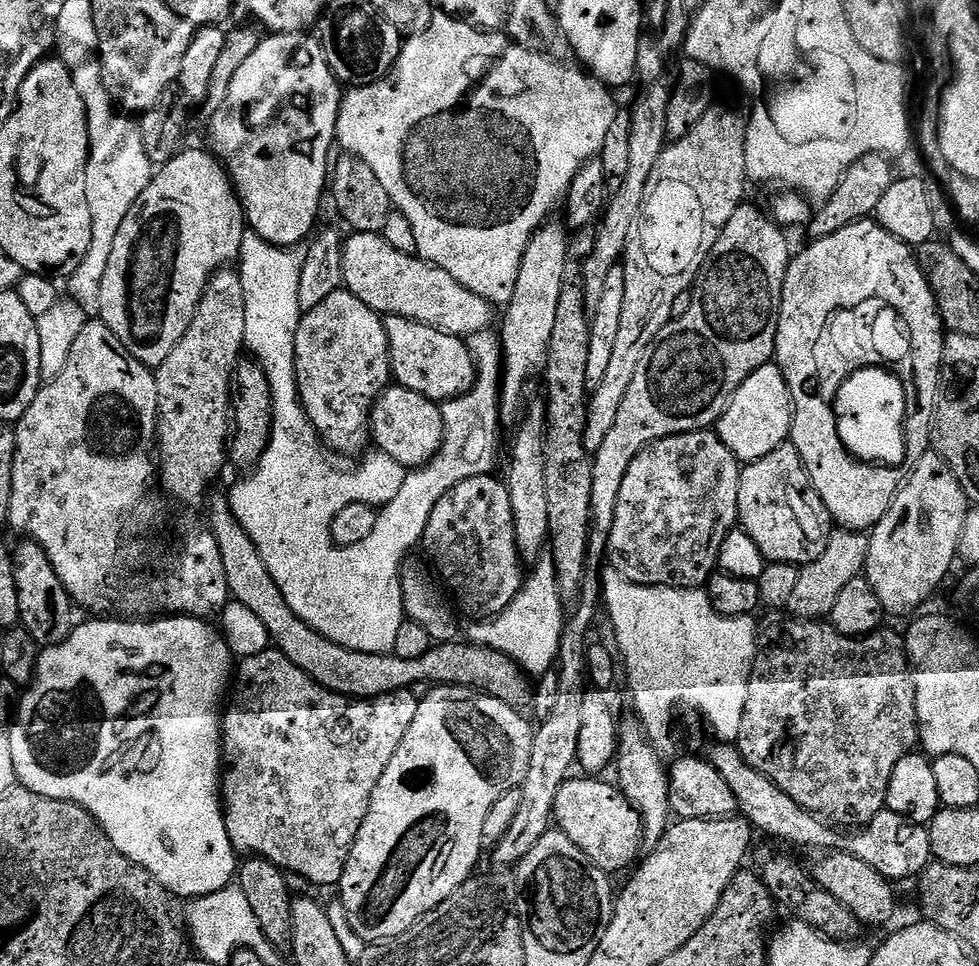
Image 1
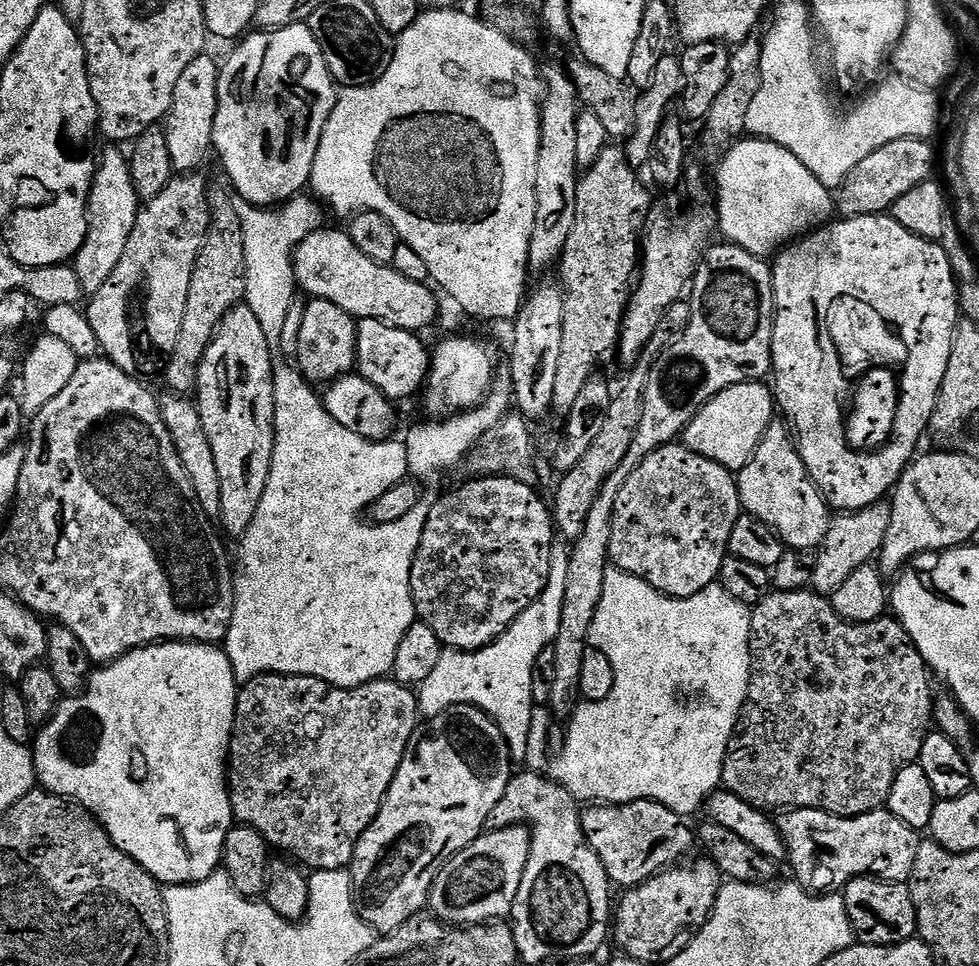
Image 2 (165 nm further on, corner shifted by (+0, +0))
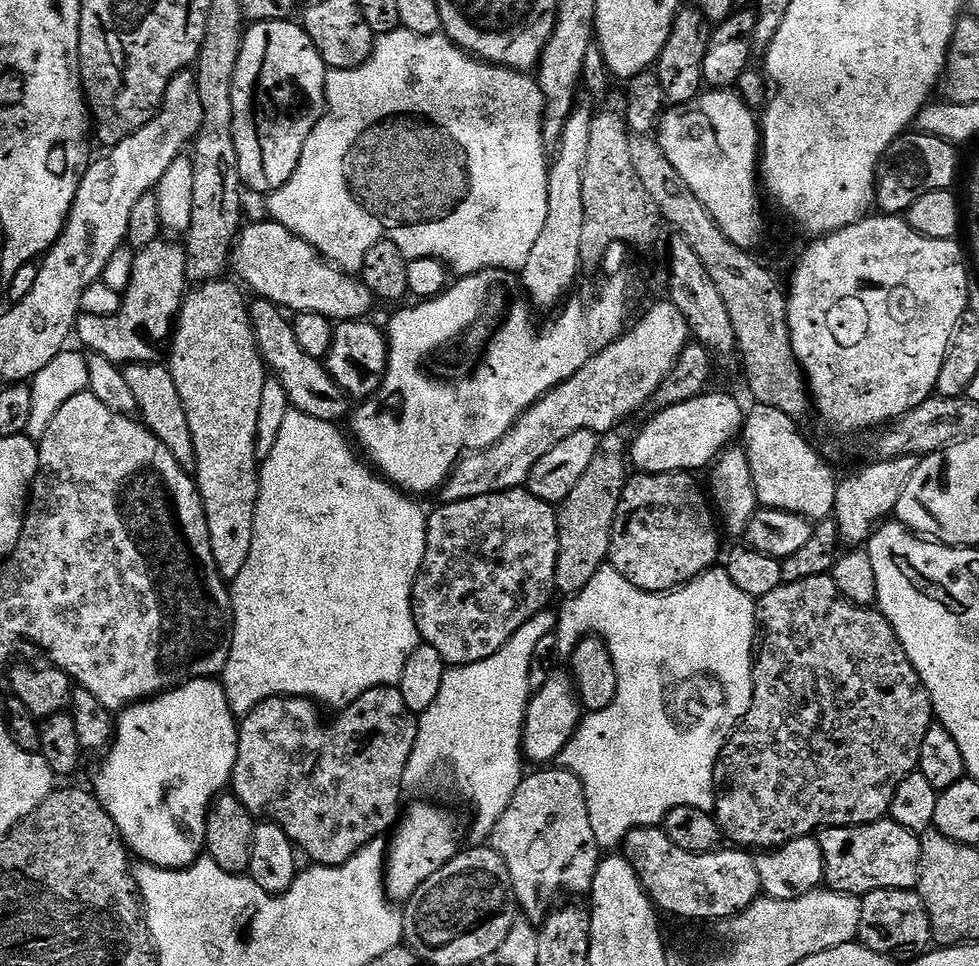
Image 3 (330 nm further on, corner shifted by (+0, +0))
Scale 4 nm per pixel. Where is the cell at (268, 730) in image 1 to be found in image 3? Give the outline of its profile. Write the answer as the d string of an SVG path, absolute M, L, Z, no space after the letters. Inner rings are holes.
M389 686L386 688L375 688L366 690L362 698L358 698L349 708L341 708L335 713L336 716L329 724L324 724L320 717L321 709L311 700L306 700L302 696L271 696L268 700L263 700L255 710L243 717L238 724L238 735L236 745L238 754L236 755L236 765L232 771L232 783L230 785L231 795L236 796L246 810L254 818L269 824L276 824L280 827L301 853L309 856L311 863L325 868L339 868L346 863L358 850L362 850L371 840L381 839L385 834L391 833L395 829L402 816L400 799L404 796L406 781L404 775L410 762L410 750L414 750L414 742L418 738L417 713L411 712L406 706L406 698L402 698L399 687Z

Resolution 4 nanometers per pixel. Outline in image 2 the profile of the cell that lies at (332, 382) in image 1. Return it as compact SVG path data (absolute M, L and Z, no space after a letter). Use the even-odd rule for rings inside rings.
M312 298L305 303L302 331L298 334L298 354L294 357L294 364L309 384L320 386L337 380L339 376L349 375L355 369L357 323L357 317L342 310L342 306L334 306L334 302L329 300Z

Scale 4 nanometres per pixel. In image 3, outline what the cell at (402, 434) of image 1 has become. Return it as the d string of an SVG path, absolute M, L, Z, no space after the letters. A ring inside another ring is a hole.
M256 298L251 301L250 311L252 328L256 331L256 341L260 347L260 357L264 360L267 371L282 382L289 405L297 412L310 414L310 418L340 422L345 415L345 419L350 412L349 393L344 392L338 382L334 382L334 378L321 361L315 360L310 354L306 354L306 350L302 350L302 346L298 346L292 320L284 320L285 313L280 305L273 304L271 300Z

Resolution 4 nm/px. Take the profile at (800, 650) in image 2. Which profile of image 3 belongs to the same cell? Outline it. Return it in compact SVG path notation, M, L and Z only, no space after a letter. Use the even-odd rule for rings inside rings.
M831 575L806 578L793 584L783 583L778 590L770 590L770 594L759 597L758 624L762 629L762 643L752 670L752 705L740 727L728 739L728 745L718 758L714 774L714 815L721 833L727 839L729 836L733 840L729 841L741 849L771 850L781 848L794 838L811 836L825 828L852 828L855 824L872 824L875 820L885 819L892 811L894 790L902 786L902 778L919 769L922 742L934 723L930 694L918 670L914 670L894 626L890 626L883 612L875 607L858 608L851 604L838 590L838 586L834 586Z

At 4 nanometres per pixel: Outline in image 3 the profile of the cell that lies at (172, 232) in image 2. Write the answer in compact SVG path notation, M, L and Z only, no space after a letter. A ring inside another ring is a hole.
M158 239L135 253L130 282L122 294L118 315L77 316L74 336L85 344L83 347L89 353L102 354L110 358L110 362L121 366L159 364L165 359L180 307L184 305L185 295L190 288L185 245L171 244L167 239Z

